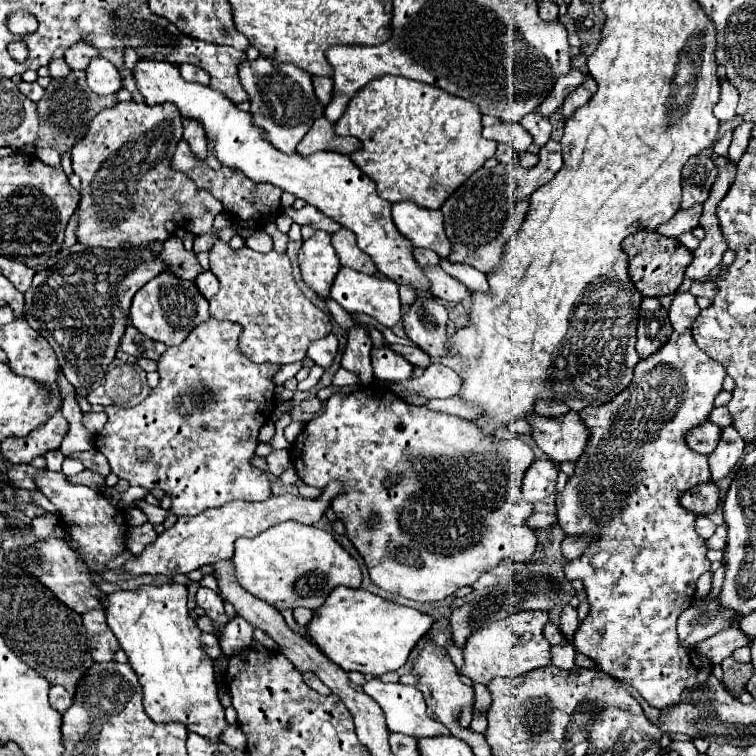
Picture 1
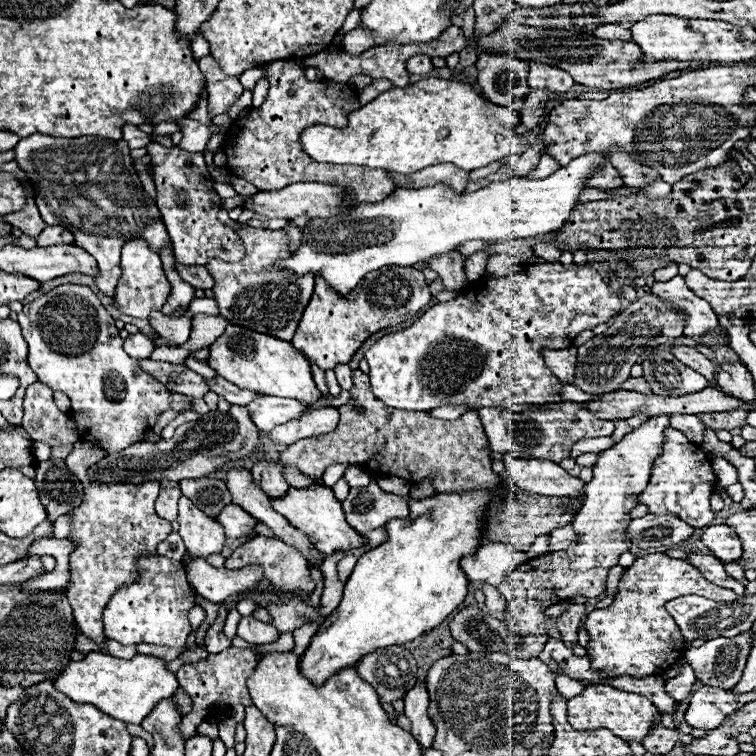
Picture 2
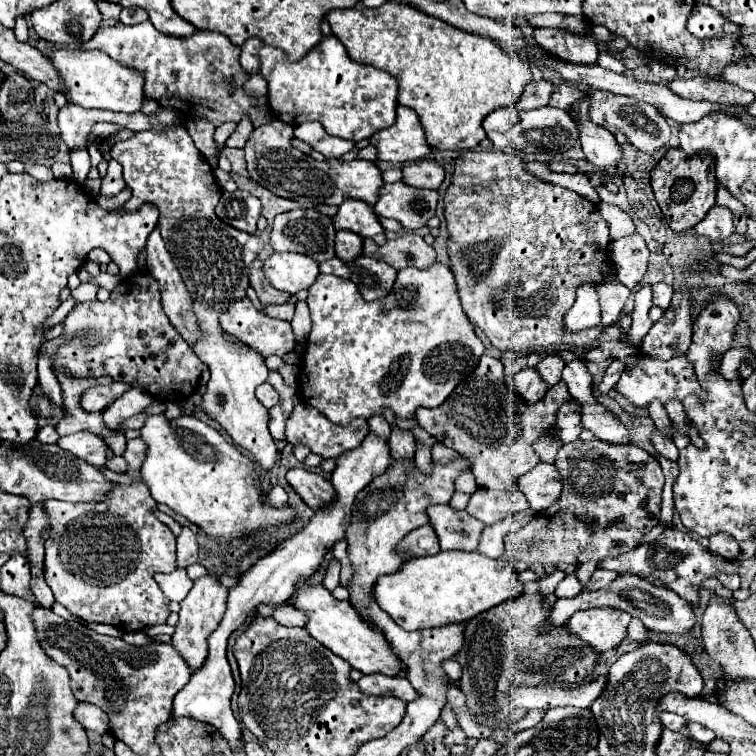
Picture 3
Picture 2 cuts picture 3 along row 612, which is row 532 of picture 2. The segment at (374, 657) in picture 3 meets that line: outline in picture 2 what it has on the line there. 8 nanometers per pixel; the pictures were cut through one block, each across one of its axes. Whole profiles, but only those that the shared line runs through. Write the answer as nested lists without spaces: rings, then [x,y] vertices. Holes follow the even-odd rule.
[[[314,486],[314,488],[290,488],[288,496],[276,498],[272,500],[272,506],[276,512],[280,512],[282,516],[288,518],[290,524],[294,524],[298,530],[302,530],[304,534],[308,534],[310,542],[314,544],[314,548],[326,556],[334,554],[334,552],[350,552],[354,548],[360,548],[364,544],[368,544],[368,540],[364,536],[360,536],[348,522],[342,510],[342,502],[336,500],[336,496],[332,494],[332,490],[328,486]]]

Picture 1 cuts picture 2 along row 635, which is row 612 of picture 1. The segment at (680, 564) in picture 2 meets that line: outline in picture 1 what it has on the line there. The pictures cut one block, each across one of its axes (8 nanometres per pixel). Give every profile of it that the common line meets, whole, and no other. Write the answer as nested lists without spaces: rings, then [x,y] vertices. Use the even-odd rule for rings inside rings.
[[[676,294],[674,300],[672,300],[672,306],[670,306],[670,322],[672,322],[672,334],[668,338],[668,342],[658,350],[654,352],[652,356],[640,360],[634,368],[634,378],[632,382],[628,384],[626,390],[622,390],[618,396],[614,396],[608,404],[602,404],[602,406],[588,406],[584,410],[578,412],[580,420],[584,422],[584,426],[590,430],[590,436],[588,436],[588,444],[584,448],[584,454],[578,458],[576,462],[576,470],[574,474],[568,478],[566,486],[562,492],[556,494],[556,514],[558,514],[558,522],[562,526],[562,530],[566,534],[596,534],[596,542],[588,544],[588,552],[584,552],[580,558],[572,560],[572,562],[566,562],[564,566],[564,574],[568,580],[582,580],[584,582],[584,590],[586,590],[586,600],[590,604],[590,612],[588,616],[580,622],[576,634],[574,634],[574,648],[582,654],[586,654],[588,658],[592,658],[598,668],[614,678],[618,678],[620,682],[624,684],[630,684],[632,688],[636,688],[640,692],[640,696],[654,708],[662,710],[662,708],[668,708],[672,702],[676,702],[680,698],[680,692],[686,688],[686,686],[696,686],[698,682],[704,682],[708,680],[708,676],[712,674],[712,664],[698,652],[694,652],[692,648],[684,648],[680,646],[678,642],[678,634],[676,634],[676,618],[680,616],[680,612],[684,608],[688,608],[688,604],[692,604],[694,600],[694,588],[696,588],[696,580],[710,570],[710,562],[706,558],[706,548],[704,548],[704,538],[698,538],[698,534],[694,532],[694,520],[696,520],[696,514],[686,510],[682,504],[680,504],[680,496],[682,492],[698,486],[698,484],[704,484],[704,482],[710,482],[710,466],[708,466],[708,456],[706,454],[698,454],[694,452],[688,444],[686,444],[686,434],[696,428],[696,426],[702,426],[708,422],[708,416],[710,412],[714,410],[714,398],[722,392],[722,380],[726,376],[726,370],[720,362],[712,360],[710,356],[706,356],[704,352],[700,352],[700,348],[696,348],[694,340],[692,340],[692,334],[690,334],[690,328],[692,328],[692,320],[700,314],[700,308],[696,304],[696,298],[692,294]]]

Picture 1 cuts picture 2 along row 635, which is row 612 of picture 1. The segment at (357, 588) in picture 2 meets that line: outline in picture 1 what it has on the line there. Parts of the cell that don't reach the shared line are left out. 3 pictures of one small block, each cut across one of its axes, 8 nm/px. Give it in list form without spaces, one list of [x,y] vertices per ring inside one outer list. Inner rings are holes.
[[[338,586],[328,600],[314,612],[312,622],[308,624],[308,634],[312,636],[312,640],[322,648],[322,652],[340,668],[344,668],[346,672],[350,670],[358,670],[362,674],[372,674],[372,676],[382,676],[384,672],[390,670],[398,670],[410,656],[412,648],[418,644],[418,640],[432,628],[434,618],[428,614],[422,614],[414,608],[396,604],[392,600],[384,600],[378,594],[372,594],[368,590],[362,588],[346,588],[346,586]]]

